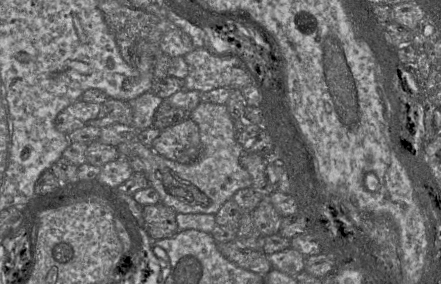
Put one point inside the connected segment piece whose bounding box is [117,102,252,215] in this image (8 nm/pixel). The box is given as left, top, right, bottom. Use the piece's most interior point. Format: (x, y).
(203, 186)

